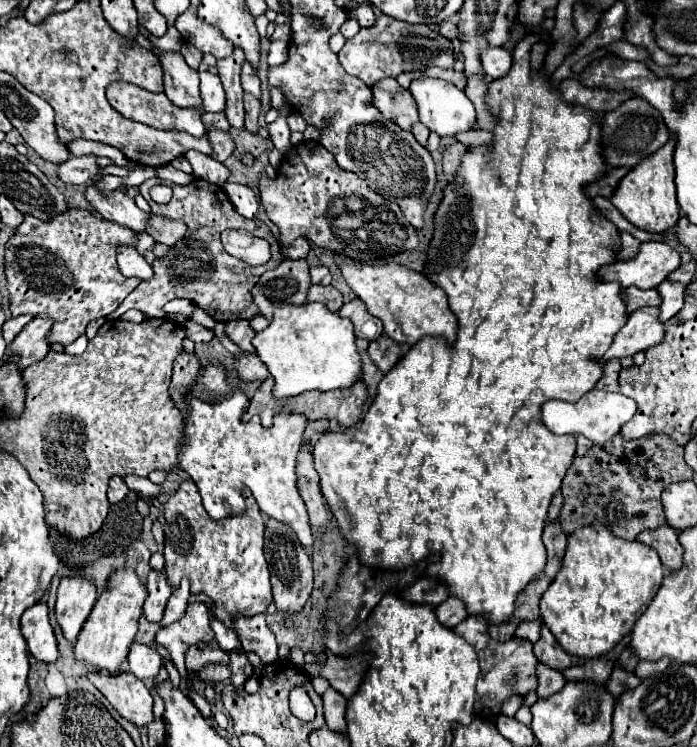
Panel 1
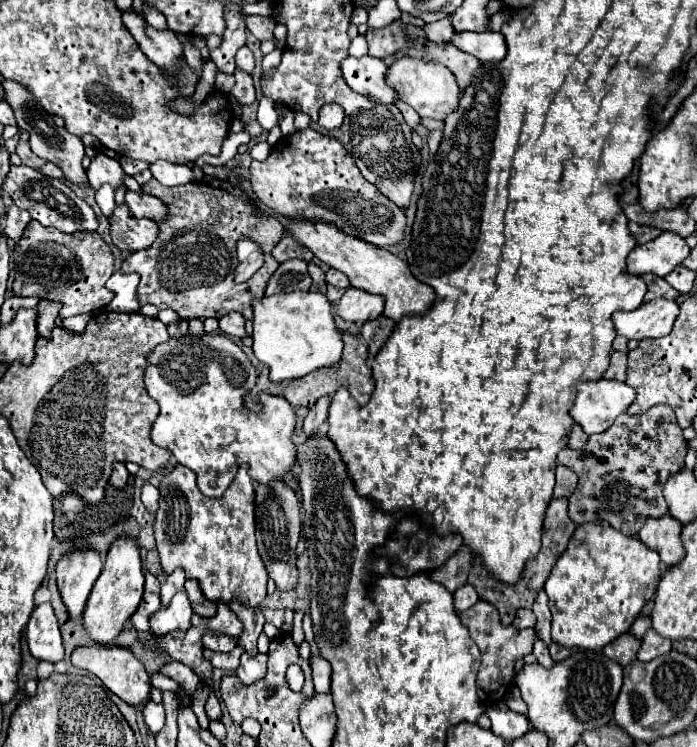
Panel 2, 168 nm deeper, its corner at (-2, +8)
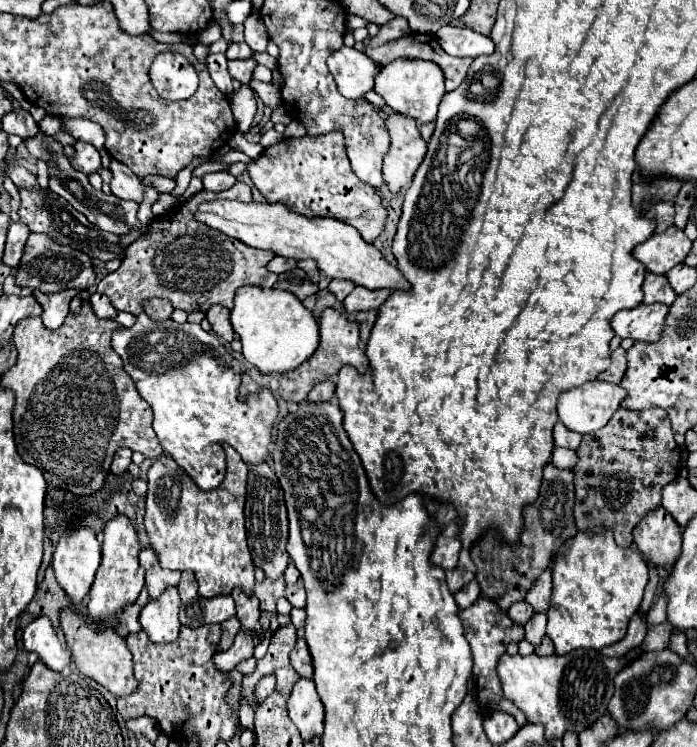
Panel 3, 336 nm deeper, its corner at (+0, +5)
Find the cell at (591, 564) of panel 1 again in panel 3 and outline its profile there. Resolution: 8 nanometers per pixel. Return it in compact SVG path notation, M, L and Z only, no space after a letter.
M612 530L578 532L554 556L552 582L546 634L554 642L556 654L578 648L600 650L624 638L648 584L648 564L638 550L616 546Z

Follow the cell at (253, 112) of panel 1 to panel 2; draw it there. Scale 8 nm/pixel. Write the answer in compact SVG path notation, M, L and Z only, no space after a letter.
M236 69L234 77L236 77L236 85L232 87L230 95L234 95L242 105L250 105L256 99L252 77L246 75L246 71L242 71L242 69Z

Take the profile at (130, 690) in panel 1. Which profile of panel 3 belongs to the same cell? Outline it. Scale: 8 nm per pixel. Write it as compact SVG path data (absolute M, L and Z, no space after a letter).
M70 608L62 610L60 626L64 632L66 644L72 652L72 660L84 676L96 680L114 696L128 696L136 690L136 678L132 672L132 654L126 648L126 640L120 638L116 634L116 630L112 630L112 628L104 628L104 630L100 628L98 630L98 628L90 626L88 622L84 622L84 618Z

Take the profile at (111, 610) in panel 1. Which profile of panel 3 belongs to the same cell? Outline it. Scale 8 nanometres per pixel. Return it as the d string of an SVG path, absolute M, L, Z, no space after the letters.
M126 516L112 518L104 528L104 542L102 542L102 564L96 572L94 584L90 588L88 598L88 614L96 624L106 622L120 614L128 604L134 604L142 586L144 586L144 570L138 564L138 536L134 526Z

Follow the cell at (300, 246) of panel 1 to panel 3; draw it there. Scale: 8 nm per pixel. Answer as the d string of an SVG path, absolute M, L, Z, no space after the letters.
M274 256L272 262L268 262L268 270L276 272L276 274L282 274L282 272L292 270L292 268L296 268L296 266L298 266L296 260L288 260L288 258L282 258L282 256Z

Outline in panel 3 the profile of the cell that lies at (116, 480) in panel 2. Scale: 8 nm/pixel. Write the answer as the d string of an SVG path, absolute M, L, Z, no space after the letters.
M120 448L120 450L116 452L114 460L112 460L112 474L116 474L116 476L124 474L124 472L128 470L130 462L132 462L130 458L132 458L132 450L128 450L128 448Z

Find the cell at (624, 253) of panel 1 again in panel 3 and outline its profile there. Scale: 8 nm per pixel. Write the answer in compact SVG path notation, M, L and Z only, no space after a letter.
M658 202L658 206L654 206L656 232L664 232L668 226L672 226L672 218L674 218L672 202Z

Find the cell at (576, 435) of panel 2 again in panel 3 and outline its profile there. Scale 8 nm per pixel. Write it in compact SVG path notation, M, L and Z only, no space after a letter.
M558 422L554 426L554 444L556 446L576 450L576 446L580 446L580 440L582 440L582 436L576 434L576 432L572 432L572 430L568 430L562 422Z

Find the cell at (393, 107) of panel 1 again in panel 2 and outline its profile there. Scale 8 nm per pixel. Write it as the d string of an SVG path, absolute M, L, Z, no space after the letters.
M364 55L364 57L344 57L340 63L342 69L342 77L344 81L350 85L352 91L372 97L378 103L394 103L398 101L398 97L394 97L394 91L390 91L390 87L384 81L384 73L386 73L386 65L382 63L382 59Z

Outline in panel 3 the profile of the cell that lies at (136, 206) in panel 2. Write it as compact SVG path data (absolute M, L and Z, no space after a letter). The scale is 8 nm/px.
M112 160L110 172L114 176L110 182L112 194L120 200L132 200L140 204L144 198L144 188L146 188L142 180L136 180L136 174L132 174L132 170L128 170L128 166L124 166L118 160Z

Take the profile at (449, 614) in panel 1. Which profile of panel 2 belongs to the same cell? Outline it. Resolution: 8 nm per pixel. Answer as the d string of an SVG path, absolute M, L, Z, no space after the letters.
M464 585L460 587L456 593L454 593L454 605L456 605L456 611L466 611L468 607L472 607L474 603L478 601L478 593L474 591L474 587L470 585Z

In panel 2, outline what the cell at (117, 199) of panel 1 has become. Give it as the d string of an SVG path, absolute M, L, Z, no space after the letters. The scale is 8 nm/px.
M102 151L96 153L96 157L92 159L90 167L86 169L88 173L88 179L90 179L90 185L92 189L100 189L102 183L110 183L114 189L118 187L124 187L122 183L122 177L124 177L124 171L120 167L120 163L108 155L104 155Z

